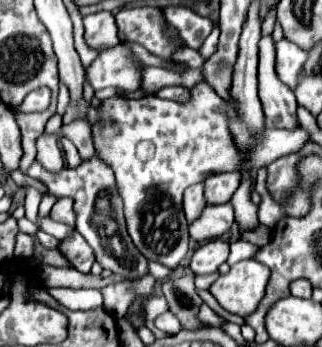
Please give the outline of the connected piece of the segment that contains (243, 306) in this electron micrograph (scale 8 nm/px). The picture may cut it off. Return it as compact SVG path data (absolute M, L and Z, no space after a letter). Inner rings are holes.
M243 260L229 268L229 274L219 276L209 292L215 296L221 308L231 314L247 316L257 308L261 296L265 294L265 284L269 280L269 270L255 260Z

